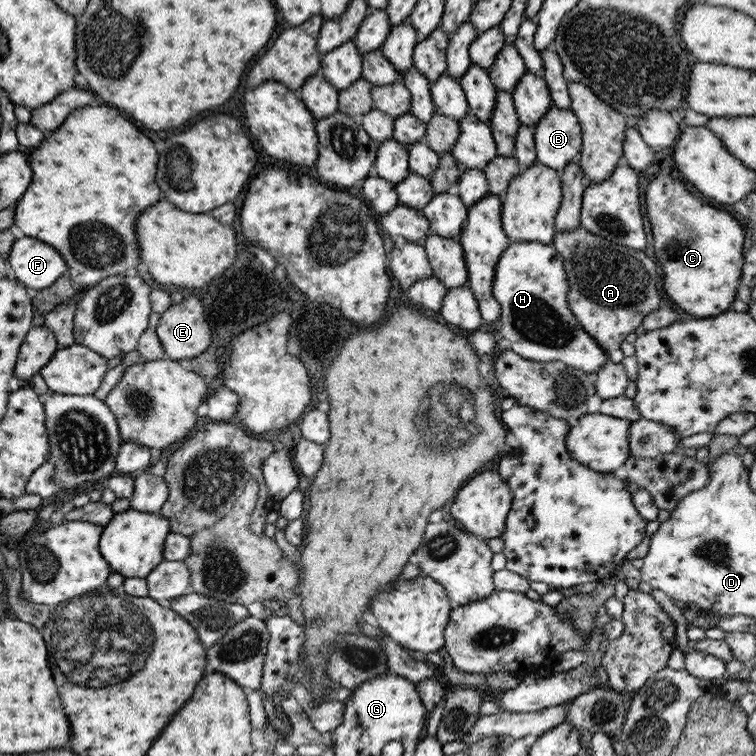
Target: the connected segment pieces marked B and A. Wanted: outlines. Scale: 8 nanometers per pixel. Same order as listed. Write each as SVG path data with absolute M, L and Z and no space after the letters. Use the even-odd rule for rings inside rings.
M552 104L532 130L537 162L560 172L565 164L576 161L582 148L581 132L576 117L569 109L555 108Z
M581 226L571 232L555 230L551 245L562 258L569 283L569 290L565 294L567 307L585 332L605 351L607 360L613 364L620 363L623 355L619 344L624 339L631 339L643 318L657 310L661 302L661 276L654 260L647 258L643 251L619 246L607 238L587 232Z

